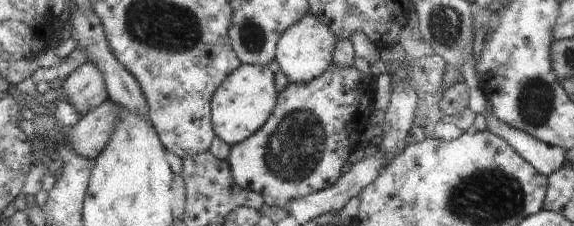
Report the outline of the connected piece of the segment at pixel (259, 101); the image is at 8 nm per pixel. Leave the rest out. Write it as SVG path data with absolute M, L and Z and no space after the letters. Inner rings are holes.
M242 64L217 87L210 101L210 112L216 138L229 146L238 145L261 129L277 103L273 73L267 66Z

